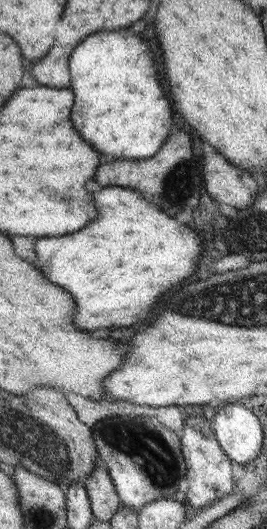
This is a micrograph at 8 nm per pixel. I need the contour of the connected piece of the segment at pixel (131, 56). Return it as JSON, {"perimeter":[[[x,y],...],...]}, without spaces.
{"perimeter":[[[101,31],[75,47],[69,56],[68,67],[71,91],[75,93],[71,121],[77,133],[101,155],[111,155],[115,159],[147,159],[153,157],[174,132],[173,109],[157,79],[159,69],[155,57],[143,37],[131,31]]]}

